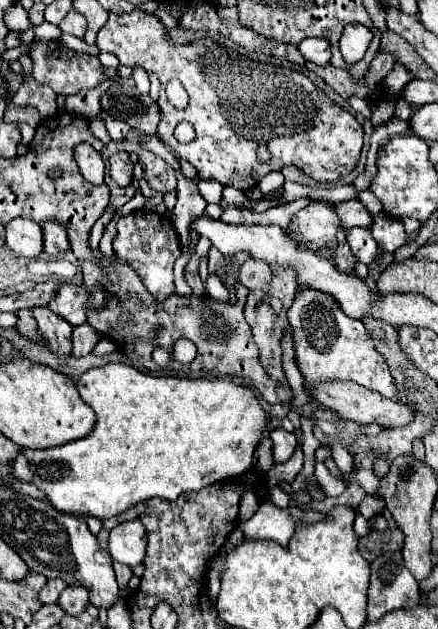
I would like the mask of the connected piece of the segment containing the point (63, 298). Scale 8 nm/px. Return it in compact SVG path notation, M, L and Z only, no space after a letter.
M64 284L58 288L58 294L48 304L48 308L72 326L80 326L88 322L88 312L102 310L106 306L106 300L108 296L102 288L88 290L82 284Z

